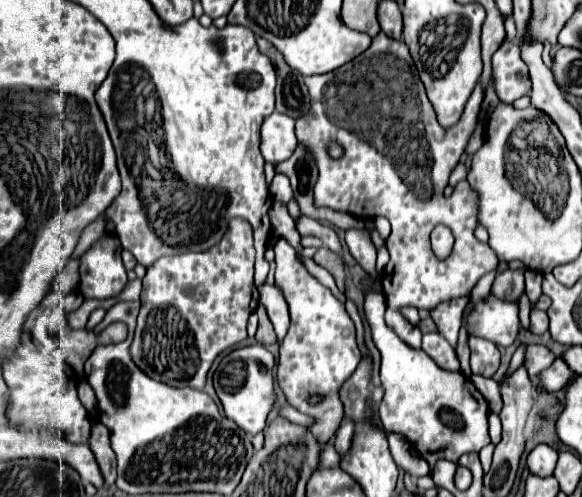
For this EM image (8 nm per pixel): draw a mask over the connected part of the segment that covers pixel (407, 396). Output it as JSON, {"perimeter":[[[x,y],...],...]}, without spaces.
{"perimeter":[[[380,294],[366,296],[366,318],[372,328],[372,338],[382,352],[380,378],[386,390],[380,402],[380,420],[386,432],[400,432],[428,460],[430,466],[436,460],[456,460],[466,452],[478,452],[490,444],[488,436],[488,402],[474,388],[474,384],[462,372],[446,372],[424,354],[424,350],[412,350],[388,330],[384,322],[386,302]]]}

